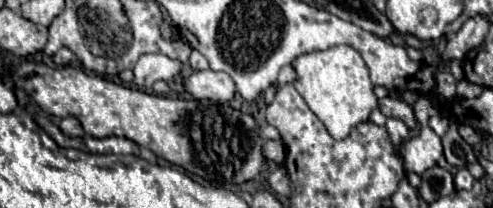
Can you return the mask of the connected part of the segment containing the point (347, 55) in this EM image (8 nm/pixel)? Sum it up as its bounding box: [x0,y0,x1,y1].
[294,45,378,139]

